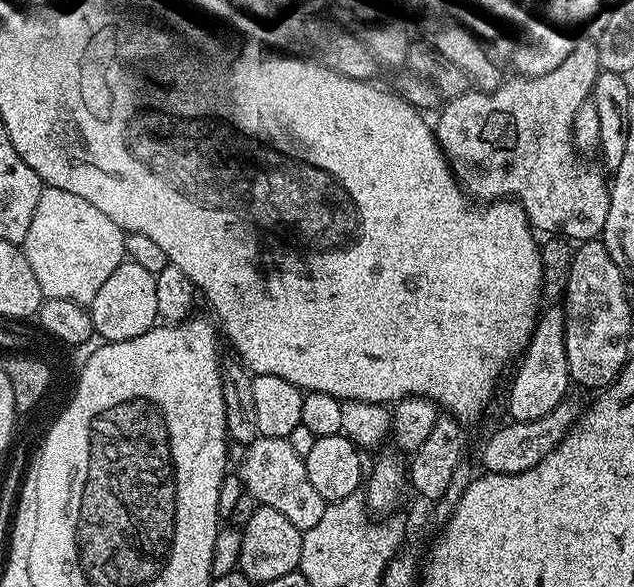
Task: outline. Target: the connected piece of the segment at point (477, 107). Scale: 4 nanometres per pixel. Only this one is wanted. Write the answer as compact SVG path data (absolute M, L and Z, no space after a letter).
M585 37L585 40L578 42L574 46L571 57L567 57L567 61L563 61L563 65L559 65L559 69L553 69L551 73L537 75L534 77L513 77L513 80L502 82L501 86L495 92L482 92L476 89L464 91L459 97L448 100L440 108L441 116L435 122L435 134L438 143L441 144L442 151L445 152L446 159L454 168L460 169L464 163L474 163L477 167L465 167L459 171L459 179L463 184L464 190L468 192L474 200L477 201L515 201L521 208L525 210L525 216L529 219L530 227L538 232L543 233L555 232L558 236L564 237L566 240L574 241L593 241L598 238L603 229L603 225L607 221L607 209L609 208L609 188L606 176L600 170L596 171L593 167L588 167L588 162L582 161L577 150L573 147L573 122L575 121L575 113L579 113L579 105L583 105L583 101L590 98L593 94L593 86L597 80L597 74L601 70L601 62L599 61L599 53L597 46L593 44L592 38Z

